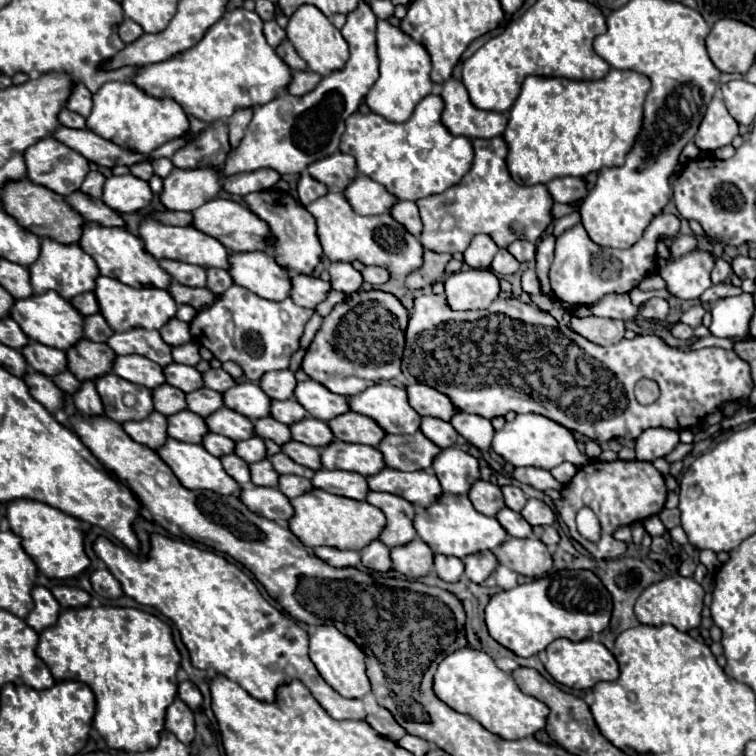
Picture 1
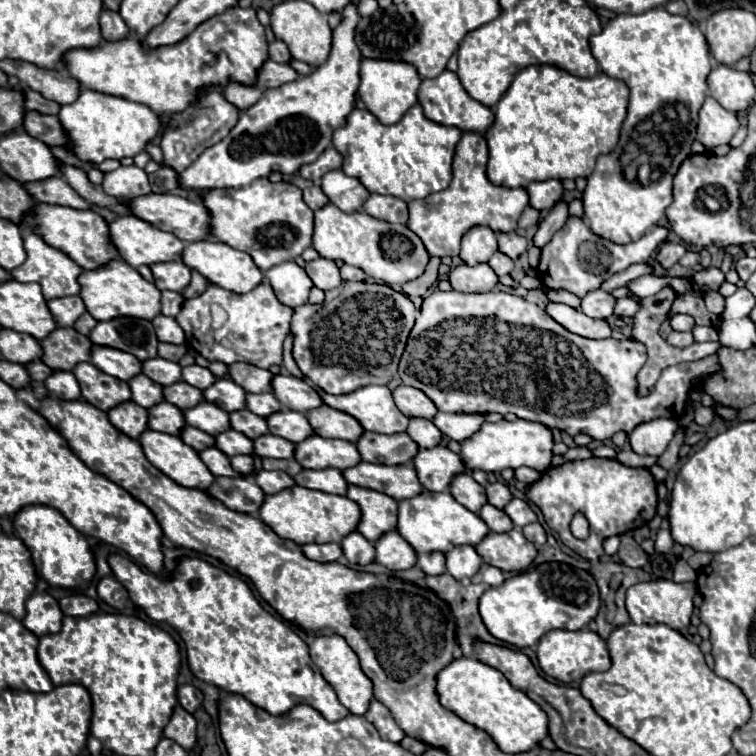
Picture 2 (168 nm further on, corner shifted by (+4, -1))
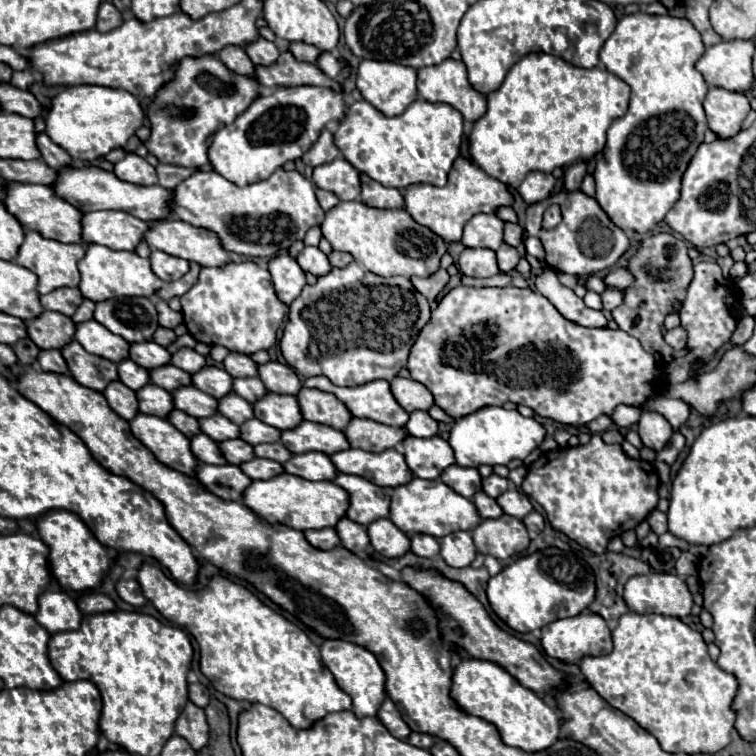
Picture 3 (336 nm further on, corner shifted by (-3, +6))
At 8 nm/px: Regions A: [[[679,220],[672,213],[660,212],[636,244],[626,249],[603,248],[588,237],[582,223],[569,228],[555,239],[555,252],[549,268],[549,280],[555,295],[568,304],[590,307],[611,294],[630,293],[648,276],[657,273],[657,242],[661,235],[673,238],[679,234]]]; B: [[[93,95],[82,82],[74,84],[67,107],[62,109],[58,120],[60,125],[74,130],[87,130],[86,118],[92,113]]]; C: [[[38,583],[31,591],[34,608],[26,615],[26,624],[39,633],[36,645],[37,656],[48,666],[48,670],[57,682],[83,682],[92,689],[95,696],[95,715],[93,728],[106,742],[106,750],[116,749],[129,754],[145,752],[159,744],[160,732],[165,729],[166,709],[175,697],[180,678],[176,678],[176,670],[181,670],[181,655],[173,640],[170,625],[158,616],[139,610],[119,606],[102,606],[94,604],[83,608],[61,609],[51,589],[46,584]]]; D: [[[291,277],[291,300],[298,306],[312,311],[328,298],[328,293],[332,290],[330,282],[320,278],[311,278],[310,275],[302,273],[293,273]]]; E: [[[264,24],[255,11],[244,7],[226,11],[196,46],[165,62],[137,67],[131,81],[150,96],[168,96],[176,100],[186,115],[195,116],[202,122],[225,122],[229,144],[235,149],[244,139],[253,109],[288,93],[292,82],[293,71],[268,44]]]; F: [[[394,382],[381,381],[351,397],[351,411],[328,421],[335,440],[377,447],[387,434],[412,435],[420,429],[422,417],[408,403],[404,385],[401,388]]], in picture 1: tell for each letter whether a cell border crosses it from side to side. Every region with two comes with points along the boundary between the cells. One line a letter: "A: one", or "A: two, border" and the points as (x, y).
A: one
B: two, border (66, 107), (76, 112), (85, 118)
C: two, border (61, 609), (55, 622), (38, 632)
D: one
E: two, border (252, 109), (237, 108), (222, 120)
F: two, border (351, 411), (368, 415), (386, 432)

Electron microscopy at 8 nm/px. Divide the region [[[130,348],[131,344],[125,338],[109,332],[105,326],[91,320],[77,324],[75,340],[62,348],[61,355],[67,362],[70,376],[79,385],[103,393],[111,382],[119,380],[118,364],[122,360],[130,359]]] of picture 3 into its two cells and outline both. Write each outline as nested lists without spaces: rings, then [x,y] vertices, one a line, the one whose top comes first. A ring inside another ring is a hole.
[[[95,320],[77,324],[75,340],[89,354],[96,354],[115,364],[130,359],[131,344],[125,338],[109,332],[105,326]]]
[[[76,340],[64,346],[61,355],[67,362],[70,376],[81,386],[103,393],[111,382],[119,380],[118,364],[89,354]]]

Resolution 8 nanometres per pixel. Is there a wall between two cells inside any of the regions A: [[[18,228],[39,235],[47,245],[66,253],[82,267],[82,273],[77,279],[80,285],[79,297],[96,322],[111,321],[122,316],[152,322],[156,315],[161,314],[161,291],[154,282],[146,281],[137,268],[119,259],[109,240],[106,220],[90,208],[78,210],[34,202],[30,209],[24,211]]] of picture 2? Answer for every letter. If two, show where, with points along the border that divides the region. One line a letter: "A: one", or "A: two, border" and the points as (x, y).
A: two, border (118, 258), (111, 258), (95, 268), (82, 270)

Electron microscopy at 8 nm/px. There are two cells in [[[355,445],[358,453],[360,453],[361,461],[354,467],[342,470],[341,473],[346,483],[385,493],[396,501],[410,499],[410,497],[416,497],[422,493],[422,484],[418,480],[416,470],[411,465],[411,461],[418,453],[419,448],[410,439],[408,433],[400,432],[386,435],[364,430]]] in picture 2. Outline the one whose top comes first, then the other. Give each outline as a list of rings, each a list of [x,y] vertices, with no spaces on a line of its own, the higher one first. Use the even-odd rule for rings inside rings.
[[[364,430],[355,445],[361,461],[384,465],[411,462],[419,450],[406,432],[386,435]]]
[[[360,461],[354,467],[342,470],[346,483],[385,493],[395,499],[410,499],[422,493],[423,487],[411,462],[384,465]]]

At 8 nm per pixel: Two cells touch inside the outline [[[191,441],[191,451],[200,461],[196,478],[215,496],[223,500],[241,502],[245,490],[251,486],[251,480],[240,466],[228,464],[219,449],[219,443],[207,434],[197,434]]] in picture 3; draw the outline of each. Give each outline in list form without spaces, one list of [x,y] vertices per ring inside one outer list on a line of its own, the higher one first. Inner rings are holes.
[[[197,434],[191,441],[191,451],[200,463],[211,465],[225,465],[228,464],[225,456],[219,449],[219,443],[209,438],[207,434]]]
[[[200,463],[197,466],[196,478],[215,496],[223,500],[241,502],[245,490],[251,486],[251,480],[240,466],[234,464],[211,465]]]

